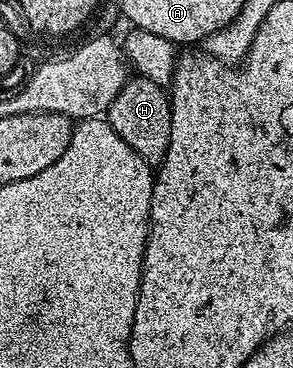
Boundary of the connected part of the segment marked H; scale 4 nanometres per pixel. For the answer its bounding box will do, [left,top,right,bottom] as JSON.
[107,75,171,167]

